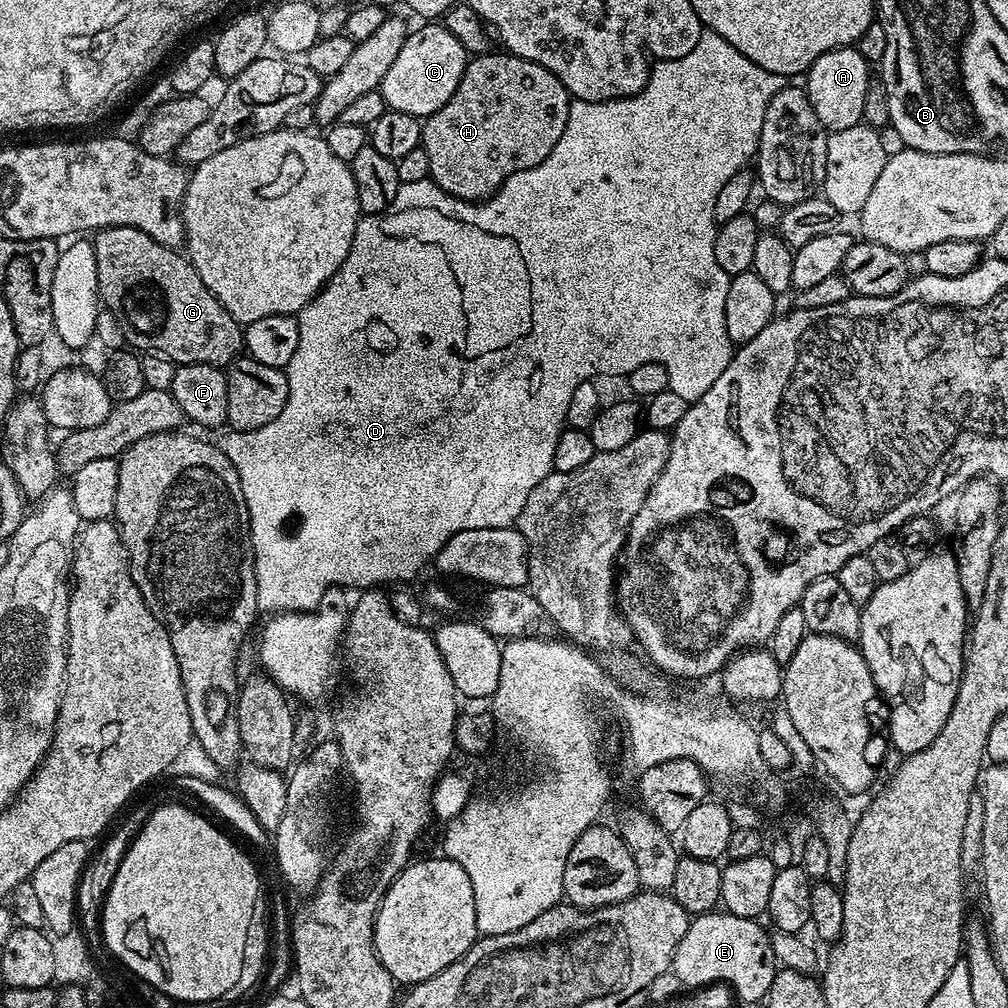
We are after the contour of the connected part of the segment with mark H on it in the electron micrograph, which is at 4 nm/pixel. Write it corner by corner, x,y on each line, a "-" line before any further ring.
503,50
472,56
450,102
423,121
422,147
429,159
429,177
460,200
487,200
510,174
538,166
558,146
569,114
566,86
546,66

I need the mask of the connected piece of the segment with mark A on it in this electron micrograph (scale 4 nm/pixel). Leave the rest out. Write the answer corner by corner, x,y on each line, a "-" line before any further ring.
854,46
830,50
810,65
806,73
806,91
810,106
814,106
814,114
818,114
818,122
822,122
825,132
849,129
863,121
862,105
866,103
866,90
870,79
868,72
869,64

